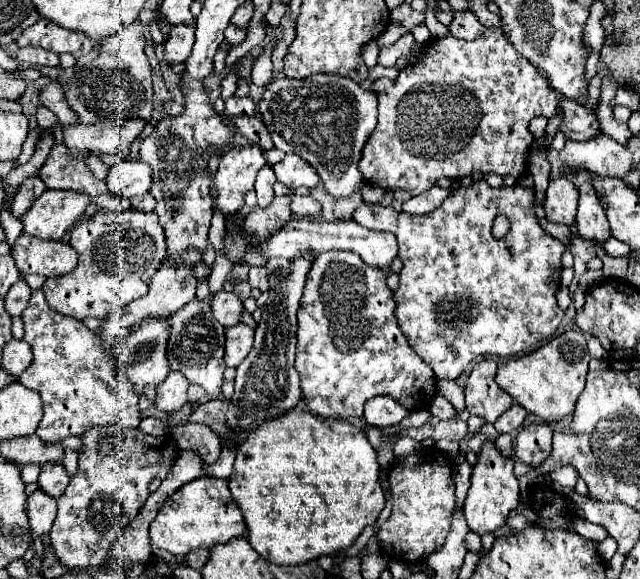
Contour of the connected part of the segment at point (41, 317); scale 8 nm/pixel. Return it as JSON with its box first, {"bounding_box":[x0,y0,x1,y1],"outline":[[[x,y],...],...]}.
{"bounding_box":[19,290,141,442],"outline":[[[41,290],[31,294],[29,308],[23,312],[23,322],[25,322],[23,340],[29,342],[33,348],[33,362],[19,376],[19,382],[27,388],[37,390],[43,400],[43,420],[37,428],[37,436],[43,442],[61,442],[67,436],[83,436],[95,426],[117,426],[119,430],[129,430],[139,426],[141,422],[141,414],[137,406],[139,398],[129,392],[131,386],[125,382],[125,378],[117,376],[113,366],[113,356],[103,354],[103,348],[99,346],[99,342],[93,340],[92,330],[75,318],[69,318],[51,310]]]}

